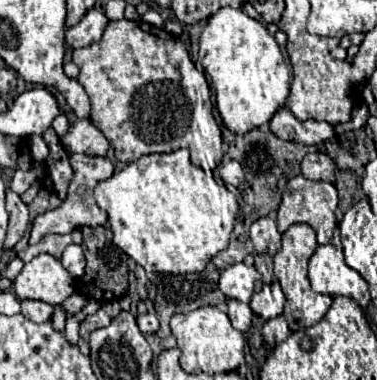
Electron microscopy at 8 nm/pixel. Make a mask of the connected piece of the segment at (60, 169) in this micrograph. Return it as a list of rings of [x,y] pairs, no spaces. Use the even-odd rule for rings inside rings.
[[[49,127],[43,133],[43,139],[49,145],[49,157],[45,161],[47,171],[49,171],[49,177],[53,179],[53,185],[55,185],[55,191],[57,191],[59,199],[65,199],[69,181],[73,177],[73,169],[69,165],[69,155],[61,147],[61,141],[59,141],[59,137],[57,137],[57,133],[55,133],[53,127]]]

